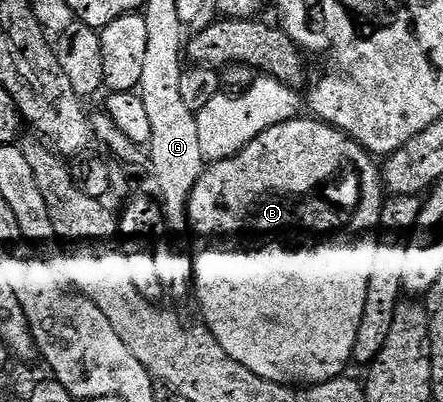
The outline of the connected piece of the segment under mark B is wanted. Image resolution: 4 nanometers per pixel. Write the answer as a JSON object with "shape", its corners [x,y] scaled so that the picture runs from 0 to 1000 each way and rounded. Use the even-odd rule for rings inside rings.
{"shape":[[[675,289],[650,299],[641,308],[623,308],[614,318],[605,318],[594,328],[594,333],[582,333],[578,348],[562,353],[555,366],[546,371],[537,383],[526,383],[521,393],[508,393],[494,403],[472,405],[463,415],[458,433],[449,443],[449,453],[442,455],[440,465],[433,468],[431,493],[427,502],[427,535],[429,535],[429,560],[427,570],[431,575],[440,572],[456,592],[549,592],[546,612],[519,612],[512,622],[499,622],[492,612],[474,612],[467,622],[456,622],[447,634],[436,634],[433,642],[433,664],[438,669],[438,687],[433,694],[433,731],[442,744],[447,741],[447,761],[456,769],[456,791],[454,799],[460,803],[467,821],[479,826],[479,836],[497,856],[497,866],[506,866],[506,876],[515,876],[515,886],[524,886],[524,896],[533,896],[533,905],[551,905],[551,915],[560,915],[560,925],[578,925],[578,935],[587,935],[596,945],[614,945],[616,950],[628,950],[637,960],[711,960],[725,950],[738,950],[752,940],[765,938],[774,928],[772,920],[781,908],[792,908],[797,886],[799,886],[799,858],[804,856],[804,823],[813,816],[813,796],[822,786],[822,746],[831,746],[831,697],[840,697],[840,657],[849,647],[849,627],[853,624],[856,595],[849,590],[849,582],[842,582],[835,572],[851,575],[856,570],[860,547],[862,547],[862,507],[867,500],[867,465],[862,458],[862,435],[860,430],[851,433],[844,443],[844,473],[826,473],[826,488],[822,488],[822,500],[817,502],[817,522],[804,522],[804,527],[792,527],[788,517],[767,517],[765,522],[754,522],[754,502],[740,498],[740,488],[731,488],[727,473],[700,473],[700,478],[682,478],[682,483],[650,483],[650,473],[691,473],[700,468],[704,458],[713,458],[718,448],[727,448],[736,433],[745,433],[745,425],[754,423],[754,413],[745,413],[749,393],[736,393],[736,333],[754,333],[754,353],[772,353],[772,373],[819,373],[817,361],[810,353],[799,351],[788,333],[779,338],[767,338],[767,323],[749,328],[749,308],[743,301],[716,303],[709,294],[688,294],[688,289]]]}

